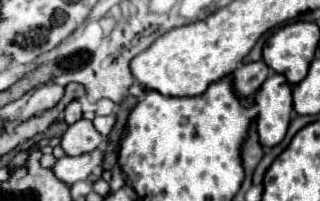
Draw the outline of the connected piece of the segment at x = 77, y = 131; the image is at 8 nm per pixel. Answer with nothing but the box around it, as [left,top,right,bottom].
[60,118,102,156]

